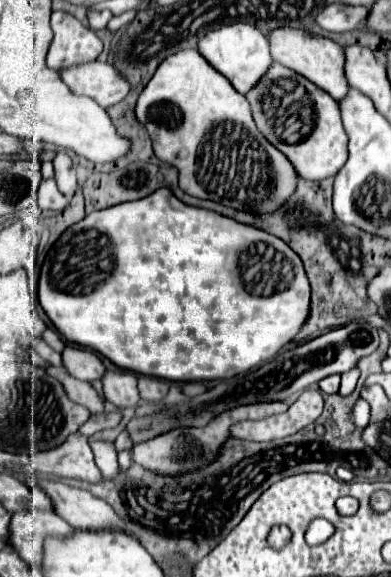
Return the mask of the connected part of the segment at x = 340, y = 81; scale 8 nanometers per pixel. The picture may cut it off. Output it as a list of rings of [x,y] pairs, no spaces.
[[[284,27],[284,29],[272,31],[270,49],[272,49],[272,57],[276,63],[308,77],[308,81],[312,81],[314,85],[318,85],[320,89],[330,93],[336,101],[342,101],[346,97],[350,85],[348,85],[348,79],[344,77],[344,47],[342,45],[334,43],[332,39],[312,35],[302,29]]]

